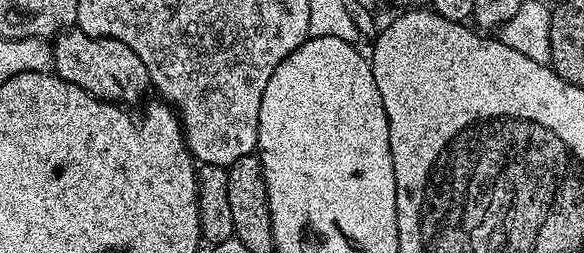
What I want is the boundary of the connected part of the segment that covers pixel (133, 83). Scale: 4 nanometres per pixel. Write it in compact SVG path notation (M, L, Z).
M76 26L58 32L52 37L51 43L53 45L52 71L59 78L79 86L95 98L122 106L133 106L129 104L137 103L140 105L146 99L145 91L150 91L151 88L147 66L143 66L139 54L135 54L131 46L115 38L99 38L91 34L83 34Z

